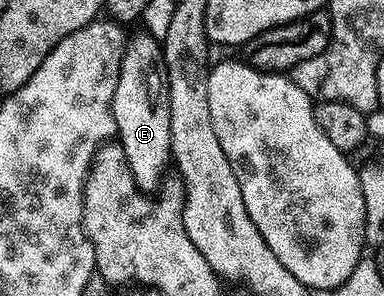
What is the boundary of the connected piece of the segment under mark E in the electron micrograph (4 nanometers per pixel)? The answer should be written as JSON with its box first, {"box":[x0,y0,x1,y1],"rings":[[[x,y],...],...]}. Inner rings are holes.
{"box":[112,30,172,194],"rings":[[[140,30],[124,45],[118,86],[114,86],[112,113],[116,123],[118,143],[126,154],[130,174],[145,194],[153,193],[162,182],[160,178],[172,160],[170,134],[170,98],[164,70],[164,49],[161,41]]]}

